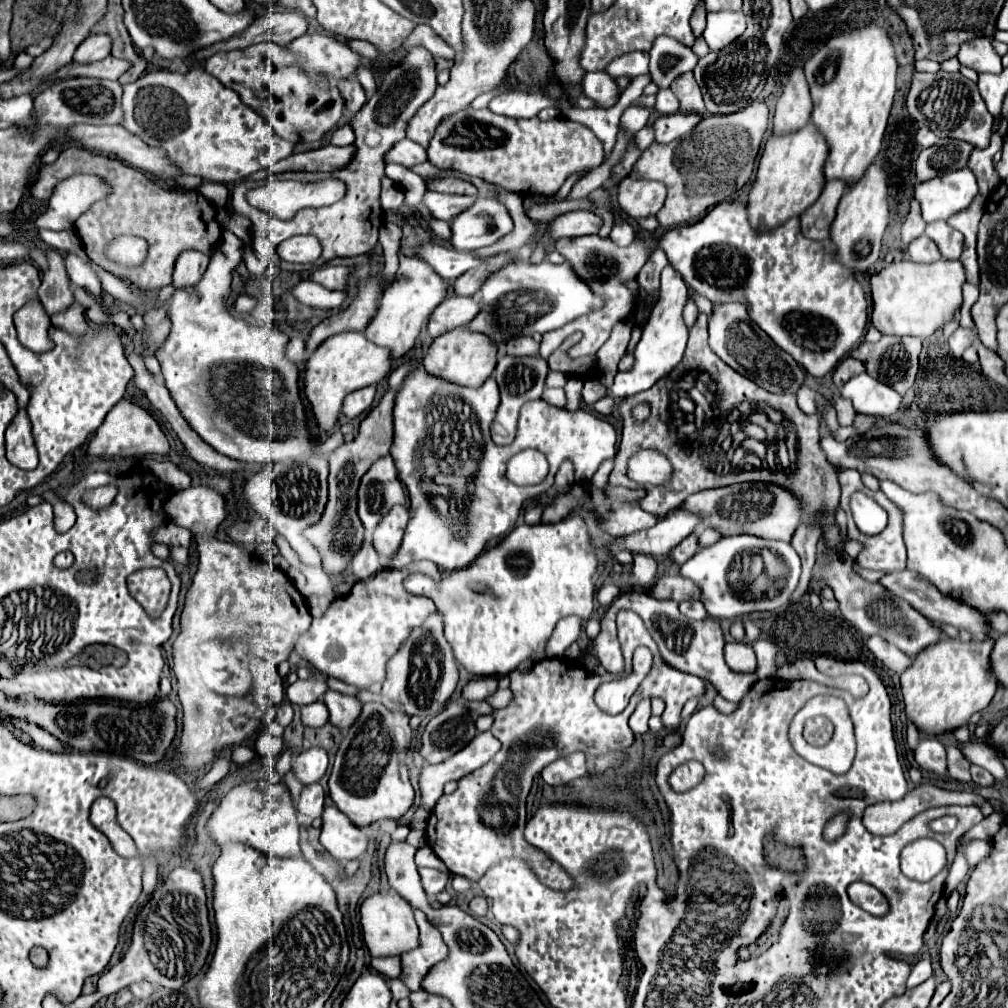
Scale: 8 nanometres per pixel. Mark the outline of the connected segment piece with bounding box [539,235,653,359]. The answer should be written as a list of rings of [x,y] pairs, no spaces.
[[[585,235],[585,237],[577,237],[577,239],[561,239],[555,243],[555,249],[569,261],[571,269],[577,273],[577,277],[581,281],[585,281],[589,285],[589,289],[603,297],[603,307],[601,309],[595,309],[567,325],[563,325],[561,329],[555,329],[555,331],[549,331],[543,335],[543,341],[541,341],[541,359],[549,359],[549,355],[561,345],[561,341],[575,333],[575,331],[581,331],[583,333],[583,339],[573,345],[567,355],[571,359],[579,359],[579,357],[589,357],[589,355],[595,355],[599,351],[599,347],[609,339],[613,327],[621,321],[625,321],[629,317],[631,311],[635,311],[635,299],[633,299],[633,293],[629,291],[627,283],[629,281],[635,281],[637,279],[637,273],[641,271],[641,267],[647,263],[651,251],[653,251],[653,245],[649,239],[643,239],[643,237],[637,237],[629,247],[621,247],[617,243],[613,243],[609,237],[599,237],[599,235]]]

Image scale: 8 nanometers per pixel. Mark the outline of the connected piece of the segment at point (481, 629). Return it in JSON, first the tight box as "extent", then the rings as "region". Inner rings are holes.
{"extent":[439,513,597,677],"region":[[[575,513],[575,517],[565,517],[561,523],[553,525],[529,525],[529,549],[523,559],[521,547],[515,547],[511,535],[497,547],[481,553],[467,569],[453,571],[441,579],[441,593],[447,593],[449,601],[441,597],[439,611],[445,617],[445,639],[453,647],[455,661],[463,665],[469,673],[479,677],[509,675],[525,659],[547,657],[547,641],[555,629],[555,623],[567,615],[581,615],[589,619],[595,605],[595,585],[593,575],[597,571],[597,555],[591,547],[587,533],[587,513]],[[469,581],[481,581],[489,587],[485,595],[475,595],[467,589]]]}

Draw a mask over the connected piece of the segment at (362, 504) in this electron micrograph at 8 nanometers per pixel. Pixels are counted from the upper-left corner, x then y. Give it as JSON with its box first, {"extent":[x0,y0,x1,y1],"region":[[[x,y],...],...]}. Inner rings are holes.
{"extent":[357,455,407,533],"region":[[[391,455],[379,457],[363,475],[357,491],[357,513],[367,533],[375,529],[379,519],[393,503],[405,503],[407,495],[397,479],[397,469]]]}

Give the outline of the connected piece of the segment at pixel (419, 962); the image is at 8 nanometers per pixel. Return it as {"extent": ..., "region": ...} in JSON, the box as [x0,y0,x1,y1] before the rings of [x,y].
{"extent":[401,909,449,991],"region":[[[415,909],[415,921],[417,921],[419,931],[421,931],[419,947],[413,949],[411,953],[401,955],[401,967],[403,967],[401,981],[411,991],[419,991],[421,981],[431,971],[431,967],[437,965],[439,961],[445,961],[449,955],[449,947],[441,939],[441,933],[427,921],[423,911]]]}

